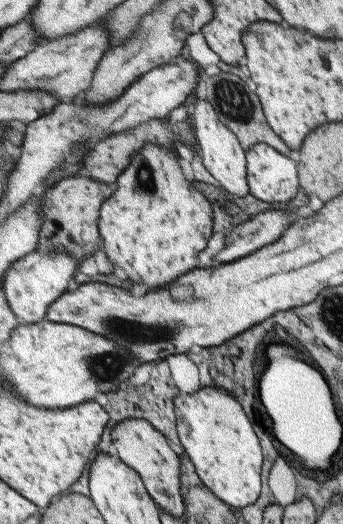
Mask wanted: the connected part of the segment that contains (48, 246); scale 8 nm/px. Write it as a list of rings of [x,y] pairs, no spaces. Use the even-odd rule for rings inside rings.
[[[87,175],[62,178],[44,192],[41,204],[44,216],[39,250],[61,250],[76,258],[94,256],[104,246],[99,220],[102,205],[116,192],[117,184],[94,180]]]

